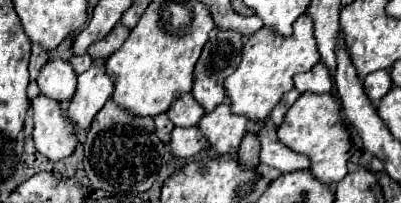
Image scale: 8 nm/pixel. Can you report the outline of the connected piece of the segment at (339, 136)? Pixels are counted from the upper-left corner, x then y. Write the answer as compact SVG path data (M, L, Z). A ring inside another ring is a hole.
M317 62L309 72L295 74L293 82L295 82L295 88L303 94L297 98L297 102L285 114L285 122L277 128L277 138L285 146L291 146L293 152L303 154L311 160L309 172L319 182L325 182L325 184L339 182L347 174L347 160L349 160L351 140L349 140L347 128L341 124L337 102L333 100L331 94L323 94L323 92L331 90L329 70L321 62Z

